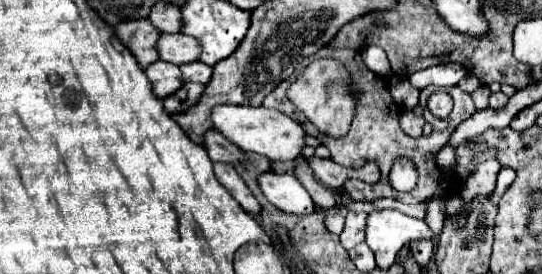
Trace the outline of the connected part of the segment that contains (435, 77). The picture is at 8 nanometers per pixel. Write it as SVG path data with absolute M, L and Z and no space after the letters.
M443 63L425 71L419 71L417 75L421 75L421 89L427 85L437 85L437 87L449 87L449 85L457 85L459 79L465 75L467 71L463 71L463 67L459 67L457 63Z

